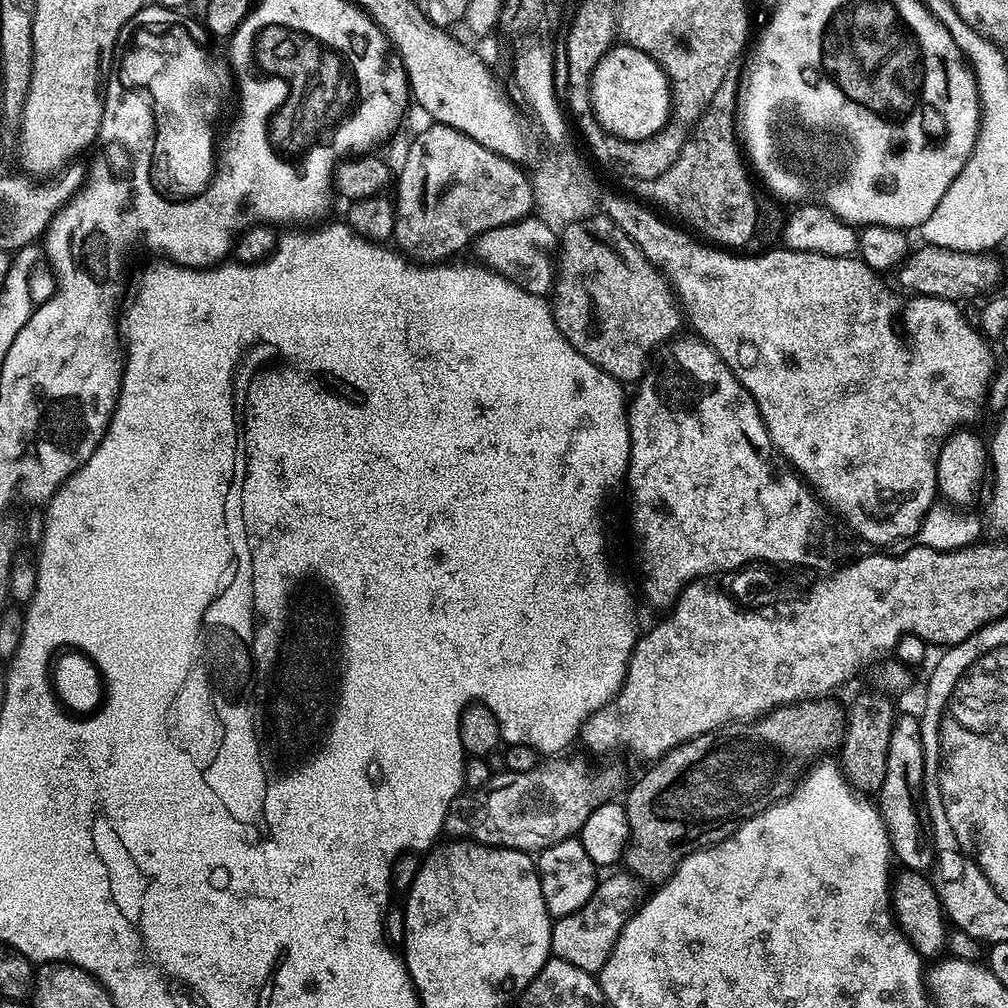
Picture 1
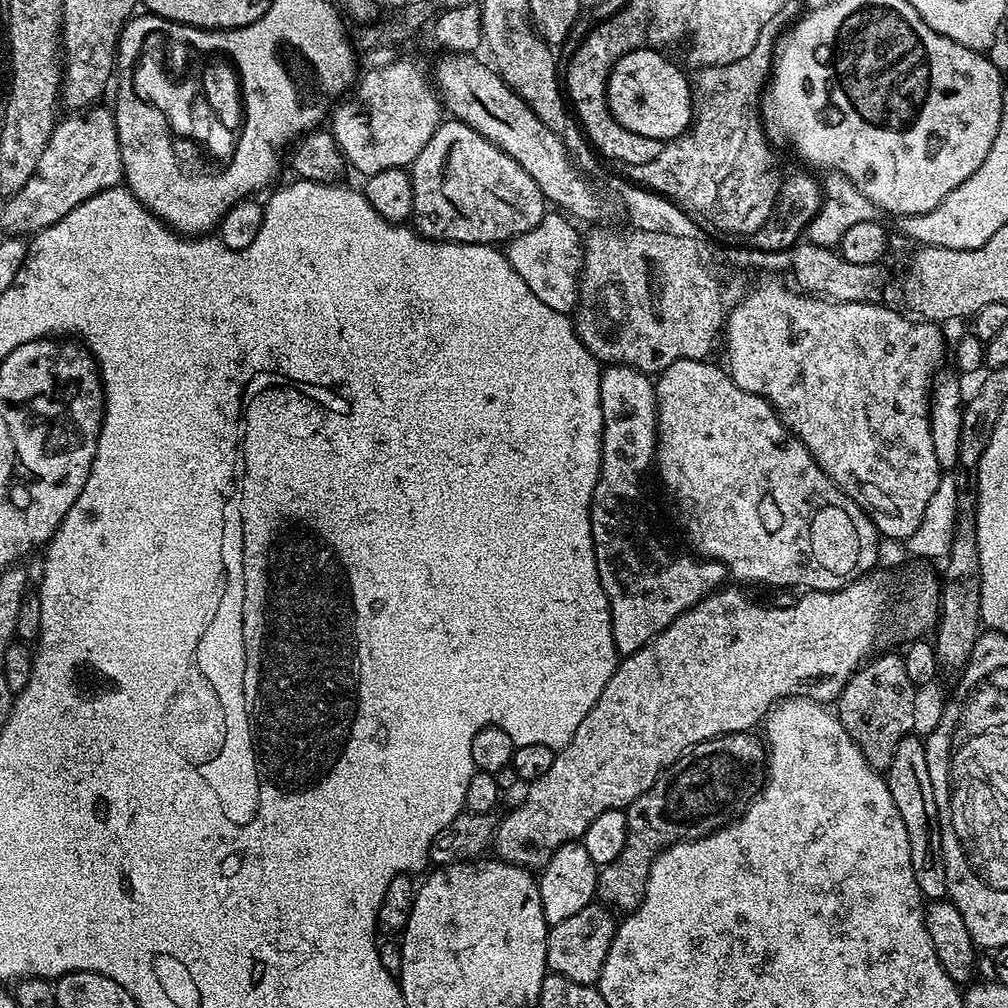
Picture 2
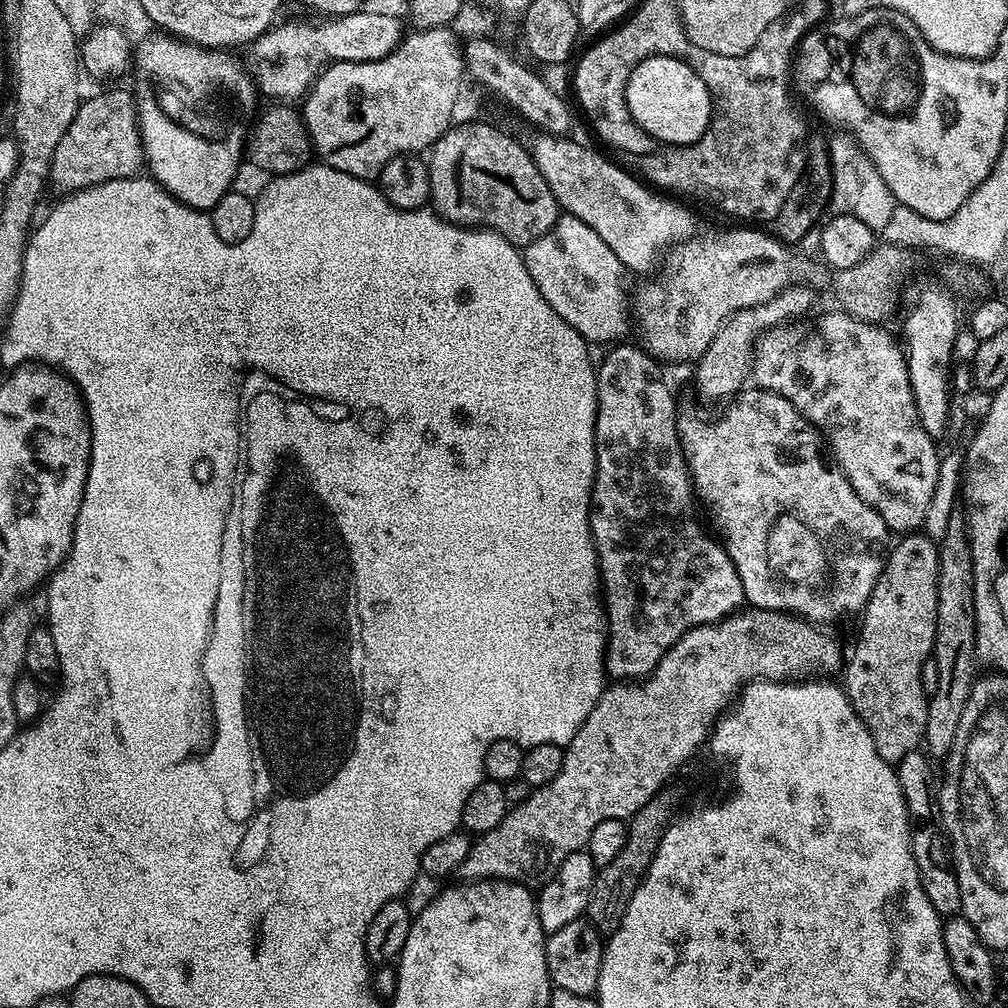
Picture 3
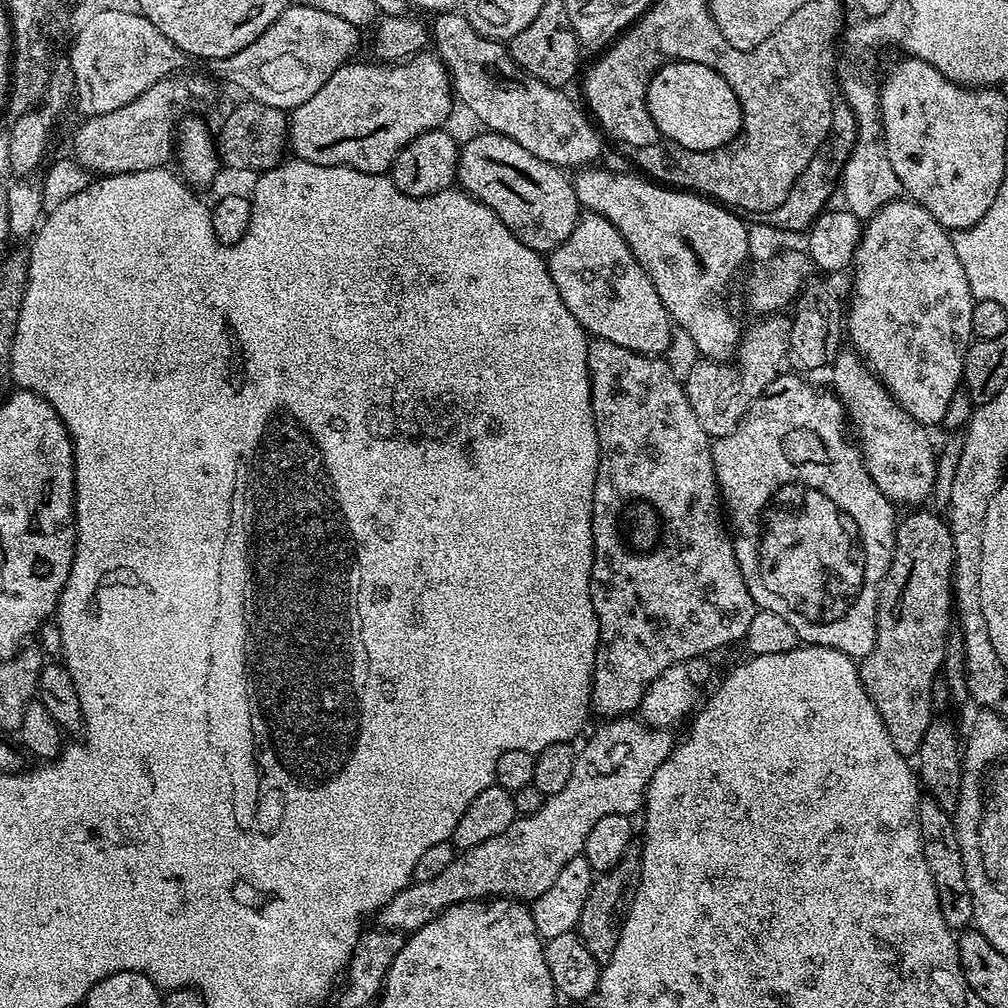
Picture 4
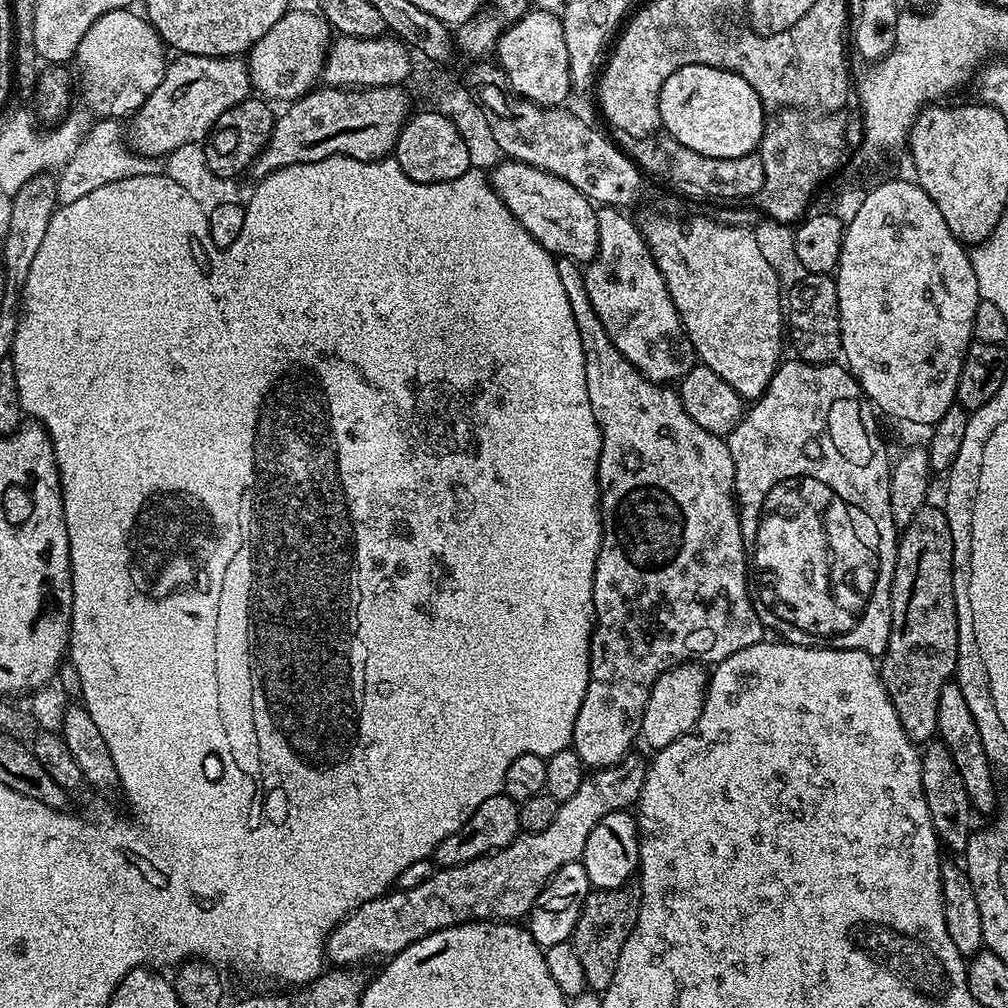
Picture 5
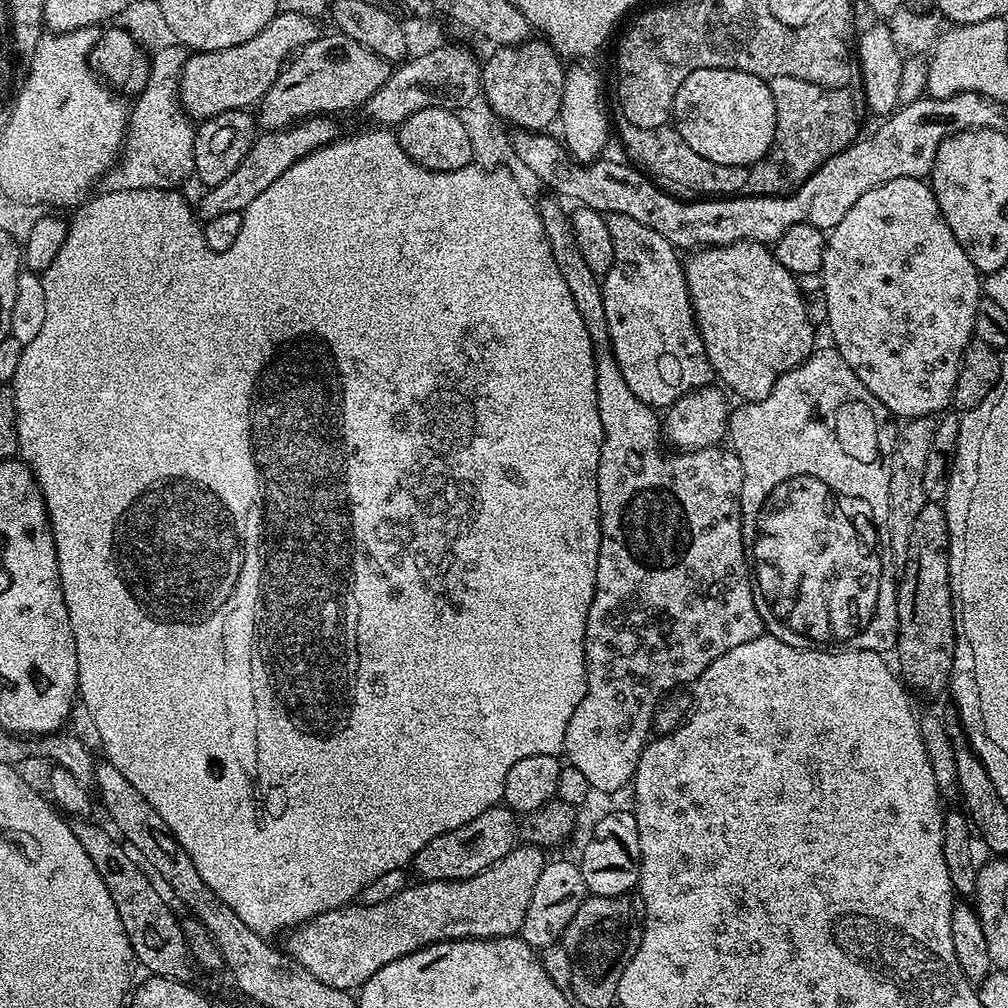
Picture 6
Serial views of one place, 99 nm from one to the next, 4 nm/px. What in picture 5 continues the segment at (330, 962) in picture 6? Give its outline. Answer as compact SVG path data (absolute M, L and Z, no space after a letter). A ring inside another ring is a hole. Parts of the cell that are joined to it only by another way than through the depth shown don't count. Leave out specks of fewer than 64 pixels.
M629 754L620 763L612 764L608 768L589 771L584 777L582 786L578 786L578 791L570 798L559 801L554 822L550 822L546 830L523 833L517 836L514 842L510 842L510 846L499 848L489 856L474 858L474 862L433 871L432 876L426 878L422 886L414 886L414 890L396 888L358 906L328 936L327 959L336 966L360 966L365 963L363 960L368 960L371 956L394 957L402 950L406 950L406 946L455 924L465 924L471 920L523 921L553 874L562 870L566 862L574 862L583 857L586 838L590 838L590 830L594 830L598 821L606 818L606 814L631 809L639 801L640 792L644 789L646 760L636 755Z

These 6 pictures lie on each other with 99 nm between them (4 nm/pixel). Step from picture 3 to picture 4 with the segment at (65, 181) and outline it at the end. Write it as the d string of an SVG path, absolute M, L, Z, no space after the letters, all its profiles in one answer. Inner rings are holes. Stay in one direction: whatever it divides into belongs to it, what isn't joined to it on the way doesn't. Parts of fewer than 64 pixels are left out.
M176 74L171 78L158 81L150 86L144 93L139 94L133 101L124 106L112 110L110 113L89 116L85 123L76 132L76 141L72 148L74 158L84 167L85 173L95 174L97 177L113 176L114 174L130 174L138 170L150 170L151 168L163 168L174 156L174 137L178 131L180 111L191 100L204 100L212 92L212 84L204 76L182 76Z

